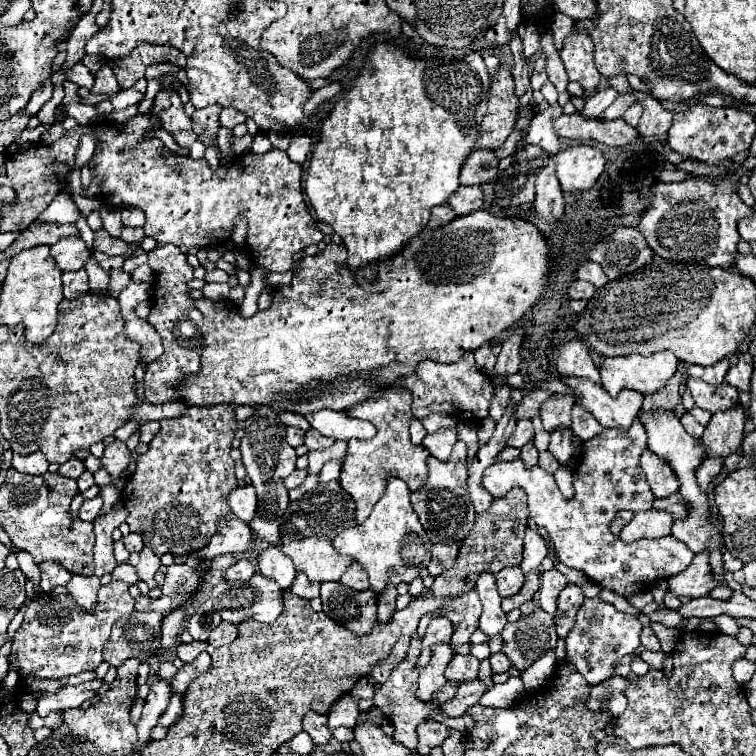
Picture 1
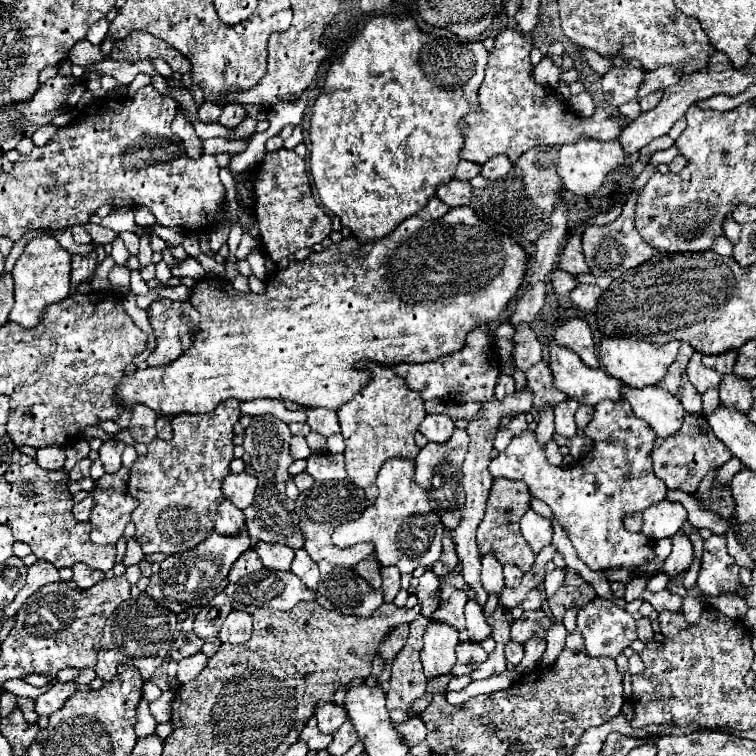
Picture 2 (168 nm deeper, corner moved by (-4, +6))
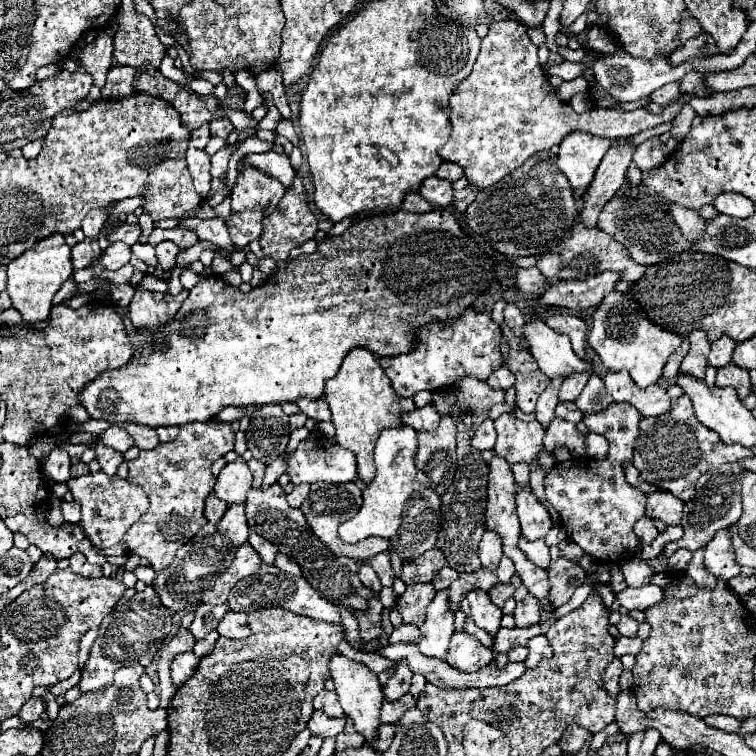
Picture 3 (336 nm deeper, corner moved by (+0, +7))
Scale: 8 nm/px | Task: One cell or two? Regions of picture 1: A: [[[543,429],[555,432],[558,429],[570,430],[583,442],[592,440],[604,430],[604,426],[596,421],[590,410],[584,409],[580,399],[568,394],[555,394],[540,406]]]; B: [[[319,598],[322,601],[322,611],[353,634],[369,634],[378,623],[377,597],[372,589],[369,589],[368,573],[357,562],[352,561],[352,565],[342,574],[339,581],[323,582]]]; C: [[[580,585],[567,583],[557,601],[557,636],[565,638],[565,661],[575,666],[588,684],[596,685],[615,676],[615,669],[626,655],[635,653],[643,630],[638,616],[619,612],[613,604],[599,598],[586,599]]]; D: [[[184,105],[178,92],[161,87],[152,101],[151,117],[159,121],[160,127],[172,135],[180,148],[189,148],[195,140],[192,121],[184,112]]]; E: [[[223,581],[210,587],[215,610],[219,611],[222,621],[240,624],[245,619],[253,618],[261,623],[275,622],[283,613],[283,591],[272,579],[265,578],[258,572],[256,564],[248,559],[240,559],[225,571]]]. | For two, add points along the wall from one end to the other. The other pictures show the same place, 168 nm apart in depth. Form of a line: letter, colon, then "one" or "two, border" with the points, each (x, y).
A: two, border (575, 397), (570, 408), (572, 430)
B: two, border (338, 581), (352, 589), (368, 589)
C: two, border (585, 598), (579, 605), (575, 621), (565, 638)
D: one
E: two, border (258, 572), (254, 573), (247, 580), (225, 580)

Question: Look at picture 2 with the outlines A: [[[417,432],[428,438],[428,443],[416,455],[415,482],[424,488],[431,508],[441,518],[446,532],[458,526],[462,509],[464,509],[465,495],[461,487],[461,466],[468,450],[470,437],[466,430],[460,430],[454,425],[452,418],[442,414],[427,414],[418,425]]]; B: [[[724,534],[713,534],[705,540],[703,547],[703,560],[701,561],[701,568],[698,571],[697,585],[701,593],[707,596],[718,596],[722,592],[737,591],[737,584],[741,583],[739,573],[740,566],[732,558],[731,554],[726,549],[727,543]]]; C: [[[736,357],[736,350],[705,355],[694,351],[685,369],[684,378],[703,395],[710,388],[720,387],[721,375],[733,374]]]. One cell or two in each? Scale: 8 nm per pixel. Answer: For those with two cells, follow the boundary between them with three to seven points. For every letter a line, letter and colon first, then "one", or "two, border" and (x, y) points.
A: two, border (455, 427), (443, 442), (429, 441)
B: one
C: two, border (703, 355), (700, 360), (701, 363), (721, 374)

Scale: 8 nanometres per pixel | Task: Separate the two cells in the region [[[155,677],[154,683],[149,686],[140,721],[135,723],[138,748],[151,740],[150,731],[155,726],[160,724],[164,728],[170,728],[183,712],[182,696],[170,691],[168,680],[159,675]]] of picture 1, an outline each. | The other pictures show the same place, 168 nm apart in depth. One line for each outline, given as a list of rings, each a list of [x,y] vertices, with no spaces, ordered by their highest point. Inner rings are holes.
[[[159,675],[155,677],[154,683],[149,686],[149,694],[145,699],[140,721],[135,723],[138,748],[151,740],[150,731],[159,724],[159,716],[168,708],[173,694],[168,680]]]
[[[172,694],[168,708],[166,708],[166,711],[159,716],[160,726],[164,726],[164,728],[170,728],[170,726],[172,726],[172,724],[174,724],[176,720],[180,718],[182,712],[182,696],[179,696],[179,694]]]

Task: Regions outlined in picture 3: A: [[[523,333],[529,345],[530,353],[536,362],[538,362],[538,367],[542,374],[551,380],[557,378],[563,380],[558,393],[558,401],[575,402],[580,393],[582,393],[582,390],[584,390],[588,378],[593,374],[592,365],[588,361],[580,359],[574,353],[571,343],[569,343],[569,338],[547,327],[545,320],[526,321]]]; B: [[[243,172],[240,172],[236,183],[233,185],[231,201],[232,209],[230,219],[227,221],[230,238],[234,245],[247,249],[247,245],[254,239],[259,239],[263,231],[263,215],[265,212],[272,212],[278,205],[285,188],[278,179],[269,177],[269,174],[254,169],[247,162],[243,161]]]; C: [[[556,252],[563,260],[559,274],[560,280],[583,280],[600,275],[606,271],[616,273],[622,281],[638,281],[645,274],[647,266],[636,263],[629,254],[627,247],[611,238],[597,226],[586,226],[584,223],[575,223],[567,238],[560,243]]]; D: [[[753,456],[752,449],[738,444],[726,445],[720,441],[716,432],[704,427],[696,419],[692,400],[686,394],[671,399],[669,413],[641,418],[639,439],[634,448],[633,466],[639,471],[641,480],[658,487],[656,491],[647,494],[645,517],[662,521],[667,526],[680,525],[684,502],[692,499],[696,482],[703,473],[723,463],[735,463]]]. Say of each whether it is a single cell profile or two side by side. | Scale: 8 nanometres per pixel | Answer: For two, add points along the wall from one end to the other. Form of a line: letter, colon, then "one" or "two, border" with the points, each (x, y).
A: two, border (590, 374), (572, 373), (563, 380)
B: one
C: one
D: two, border (658, 489), (671, 492), (683, 502)

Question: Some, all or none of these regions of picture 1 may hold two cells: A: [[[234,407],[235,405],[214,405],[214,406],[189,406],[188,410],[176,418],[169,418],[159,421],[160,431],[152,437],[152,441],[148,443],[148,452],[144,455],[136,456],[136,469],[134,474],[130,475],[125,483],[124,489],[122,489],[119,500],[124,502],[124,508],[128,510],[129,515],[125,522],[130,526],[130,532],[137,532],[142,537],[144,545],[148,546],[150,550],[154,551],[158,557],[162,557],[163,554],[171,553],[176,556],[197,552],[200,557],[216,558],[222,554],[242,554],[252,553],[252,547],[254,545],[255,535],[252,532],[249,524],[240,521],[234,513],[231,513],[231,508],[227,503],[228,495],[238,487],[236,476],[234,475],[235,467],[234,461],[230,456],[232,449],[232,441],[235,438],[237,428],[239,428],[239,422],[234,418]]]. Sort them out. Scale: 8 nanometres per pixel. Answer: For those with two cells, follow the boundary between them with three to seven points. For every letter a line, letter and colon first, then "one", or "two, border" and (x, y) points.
A: two, border (231, 513), (217, 525), (216, 533), (207, 544), (196, 551)

